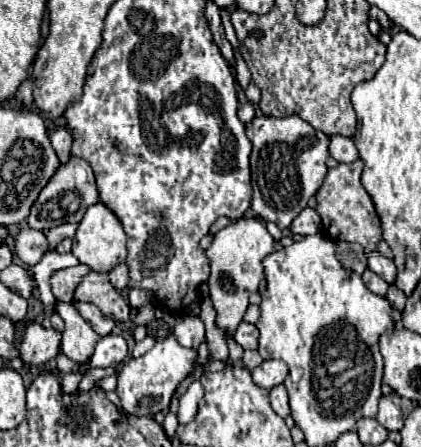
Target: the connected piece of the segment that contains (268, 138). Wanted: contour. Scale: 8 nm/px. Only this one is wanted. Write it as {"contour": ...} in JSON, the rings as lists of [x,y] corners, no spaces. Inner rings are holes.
{"contour":[[[291,115],[291,117],[255,117],[251,123],[245,125],[247,131],[247,139],[253,143],[253,151],[251,151],[251,189],[253,189],[253,197],[251,197],[251,209],[263,219],[263,221],[271,221],[275,223],[279,229],[287,229],[291,225],[291,221],[307,207],[307,201],[311,195],[317,193],[317,189],[321,187],[325,173],[327,173],[327,157],[329,157],[329,137],[321,131],[315,131],[309,123],[305,123],[301,117]]]}

